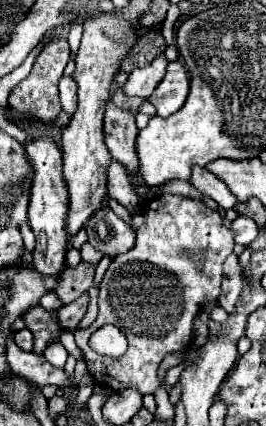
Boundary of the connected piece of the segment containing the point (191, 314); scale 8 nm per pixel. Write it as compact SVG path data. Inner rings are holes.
M183 195L151 199L145 203L141 215L145 221L137 229L135 247L129 251L129 257L115 257L111 261L99 285L99 315L95 323L87 329L73 331L73 335L97 383L113 391L135 387L145 395L155 393L159 387L157 369L165 355L189 347L195 317L205 303L217 301L221 293L223 261L233 253L235 241L233 233L221 223L219 211L211 211L205 203ZM201 253L205 255L203 269L193 261L193 257ZM107 323L117 325L129 341L127 353L119 359L99 355L87 343L91 333Z

